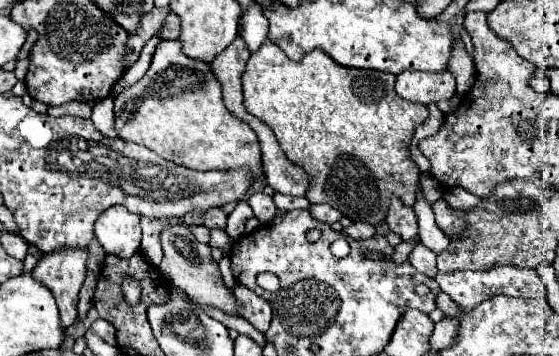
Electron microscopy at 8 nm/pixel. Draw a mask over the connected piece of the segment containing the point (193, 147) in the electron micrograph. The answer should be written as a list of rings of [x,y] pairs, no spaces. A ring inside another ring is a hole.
[[[160,40],[146,76],[116,96],[114,118],[122,140],[144,144],[174,164],[190,170],[246,168],[254,180],[264,178],[256,132],[226,108],[210,64],[186,56],[180,40]]]

